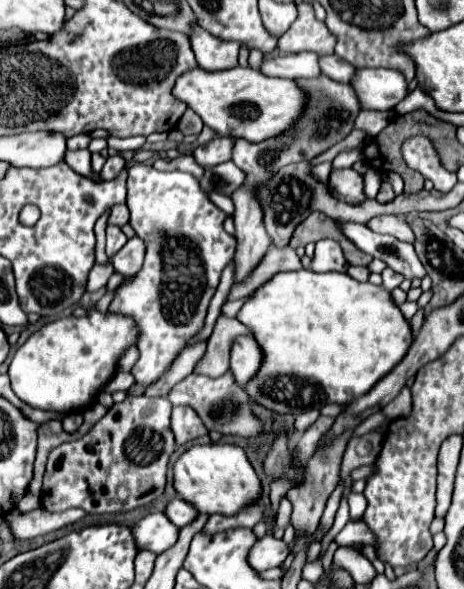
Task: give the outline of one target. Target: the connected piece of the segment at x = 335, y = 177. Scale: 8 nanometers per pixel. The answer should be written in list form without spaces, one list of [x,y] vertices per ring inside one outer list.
[[[353,168],[331,170],[329,186],[331,186],[331,194],[335,194],[335,198],[339,194],[339,200],[343,200],[347,204],[359,204],[365,198],[363,178]]]

